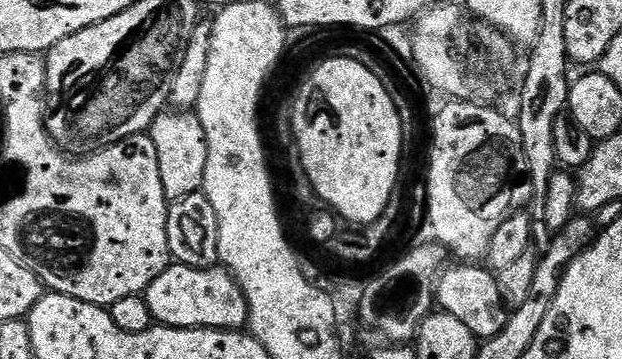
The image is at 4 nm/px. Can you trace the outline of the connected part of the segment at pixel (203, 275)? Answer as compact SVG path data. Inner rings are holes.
M170 264L144 294L155 322L170 329L236 329L247 324L250 312L238 281L225 267L197 269Z

